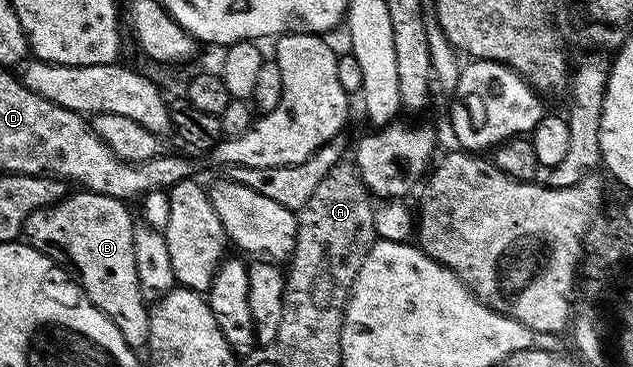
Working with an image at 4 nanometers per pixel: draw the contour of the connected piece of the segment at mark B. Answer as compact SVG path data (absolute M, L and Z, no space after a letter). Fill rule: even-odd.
M69 193L53 206L44 206L33 212L24 225L23 241L57 264L68 264L68 261L72 261L71 269L74 274L76 269L75 277L84 289L84 295L115 324L118 332L122 332L122 340L126 340L132 350L143 351L150 340L150 306L142 292L142 284L138 284L138 271L134 265L132 214L124 207L127 205L121 199L105 194L79 193Z

